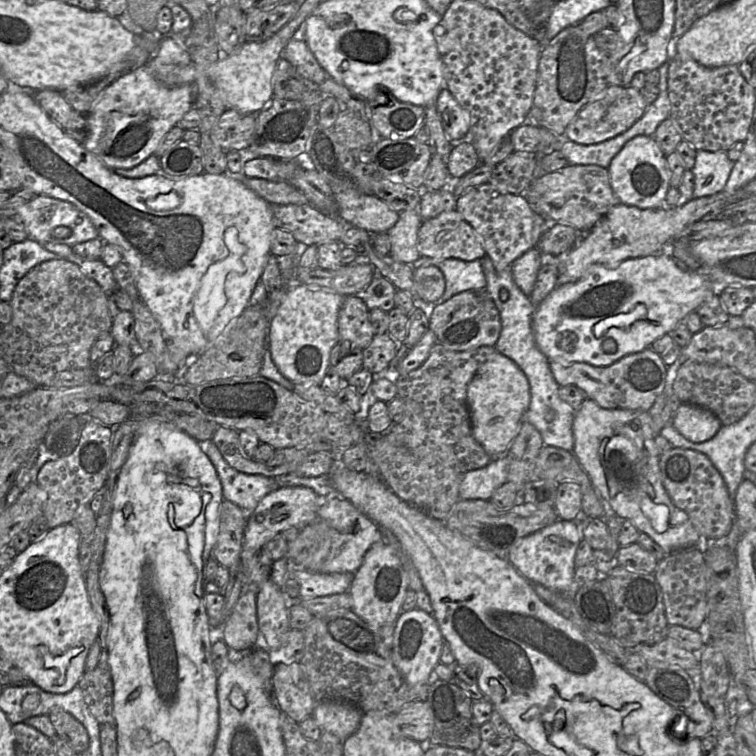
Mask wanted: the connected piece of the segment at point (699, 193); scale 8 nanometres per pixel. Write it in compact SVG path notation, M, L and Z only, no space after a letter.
M696 150L695 165L691 170L694 175L693 198L710 196L723 191L734 165L735 162L728 158L727 151Z

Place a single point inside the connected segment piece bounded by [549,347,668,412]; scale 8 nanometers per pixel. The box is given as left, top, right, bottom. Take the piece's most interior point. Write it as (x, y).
(634, 382)

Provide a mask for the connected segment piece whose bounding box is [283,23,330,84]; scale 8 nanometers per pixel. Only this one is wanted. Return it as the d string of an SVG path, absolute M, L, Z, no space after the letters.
M304 23L296 31L283 51L283 58L288 60L304 78L315 84L321 84L330 75L321 67L304 41Z

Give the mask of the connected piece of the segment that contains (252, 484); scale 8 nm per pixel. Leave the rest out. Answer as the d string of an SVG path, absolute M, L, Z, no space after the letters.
M212 440L198 441L214 465L222 484L223 499L252 513L263 497L278 487L275 477L246 474L231 467Z

